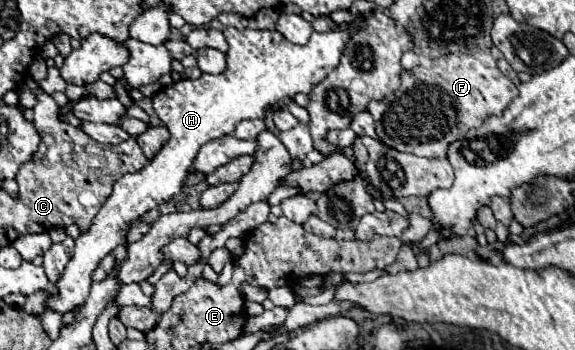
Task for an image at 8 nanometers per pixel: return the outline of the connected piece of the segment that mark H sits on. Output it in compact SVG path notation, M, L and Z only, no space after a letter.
M357 17L349 23L341 23L335 31L313 31L307 45L295 45L275 29L255 31L227 27L223 34L229 50L227 69L223 73L203 73L199 79L181 79L169 87L163 87L153 97L153 109L169 129L171 139L163 145L163 149L153 157L149 165L135 173L123 175L115 183L111 197L93 219L91 229L75 241L75 253L67 263L61 279L55 283L59 295L51 297L47 305L59 313L67 313L83 305L89 295L91 275L97 265L117 245L125 243L125 235L131 223L139 221L141 215L159 207L181 191L183 181L193 165L193 155L197 155L205 143L223 135L231 135L239 121L263 117L267 109L287 107L297 93L309 93L339 65L347 41L355 31L361 29L363 21L363 17Z

